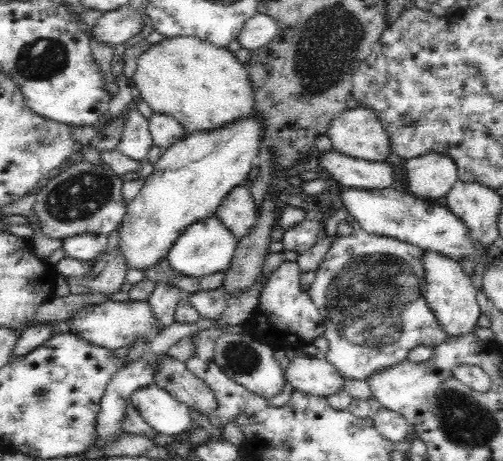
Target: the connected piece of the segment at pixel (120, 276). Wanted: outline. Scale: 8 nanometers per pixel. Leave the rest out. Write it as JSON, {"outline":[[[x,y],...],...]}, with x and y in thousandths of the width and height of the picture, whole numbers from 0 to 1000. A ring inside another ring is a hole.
{"outline":[[[235,542],[219,544],[211,553],[207,584],[185,605],[137,601],[135,623],[143,638],[195,638],[217,636],[221,642],[249,612],[247,599],[254,579],[245,566],[245,553]]]}

